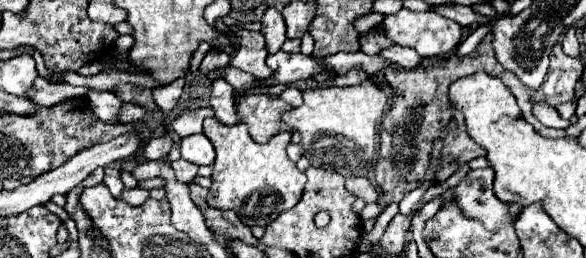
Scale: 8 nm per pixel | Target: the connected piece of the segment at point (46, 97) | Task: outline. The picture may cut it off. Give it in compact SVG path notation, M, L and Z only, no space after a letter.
M41 76L33 84L35 84L35 90L29 94L29 98L37 100L37 104L41 104L41 106L53 106L53 104L69 100L69 98L81 98L81 96L87 96L87 92L89 92L89 88L85 88L85 86L71 86L67 82L51 84Z

